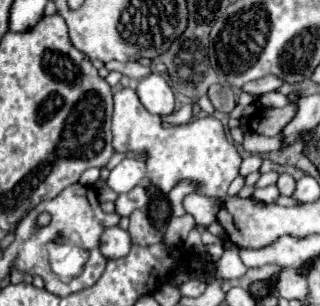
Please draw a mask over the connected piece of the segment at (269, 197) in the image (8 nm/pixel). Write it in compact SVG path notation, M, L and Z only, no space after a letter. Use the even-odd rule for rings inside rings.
M276 185L265 188L257 188L253 192L252 197L263 204L271 204L280 196L280 192Z

